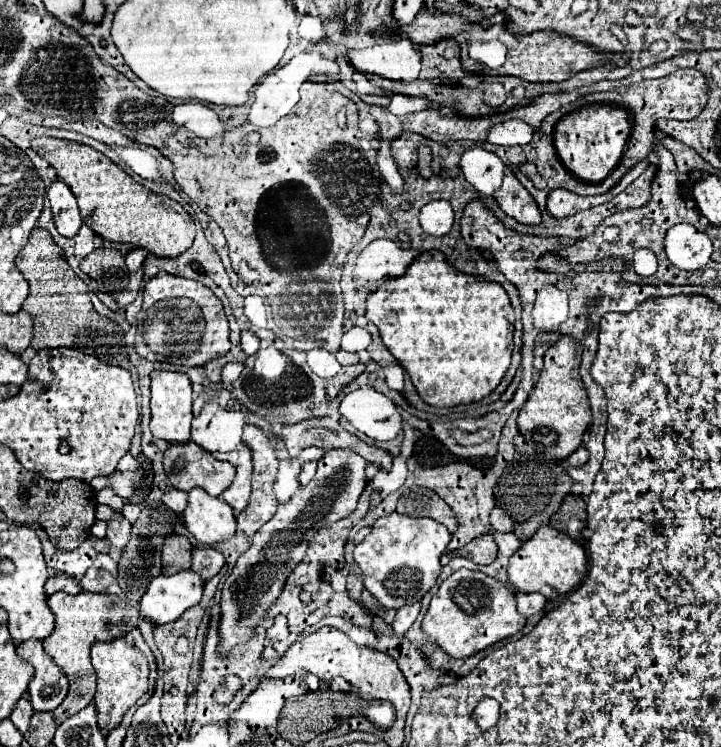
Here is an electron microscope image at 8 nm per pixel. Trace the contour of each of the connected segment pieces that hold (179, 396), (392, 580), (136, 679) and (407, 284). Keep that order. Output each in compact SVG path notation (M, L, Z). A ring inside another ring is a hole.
M151 371L151 433L169 443L189 441L191 419L191 381L187 373Z
M389 513L373 523L371 533L355 545L355 563L363 571L365 589L389 609L399 609L421 597L437 583L441 573L441 555L451 541L451 533L431 517L413 519L401 513Z
M123 637L109 643L95 643L91 647L91 659L97 673L97 691L93 699L99 711L97 723L101 731L111 731L121 723L125 711L147 691L147 659L137 647L129 647Z
M437 249L419 253L405 275L387 279L377 291L369 293L367 319L379 327L385 347L409 373L419 397L433 407L455 407L491 395L511 363L515 315L505 289L499 283L485 281L481 275L455 269Z

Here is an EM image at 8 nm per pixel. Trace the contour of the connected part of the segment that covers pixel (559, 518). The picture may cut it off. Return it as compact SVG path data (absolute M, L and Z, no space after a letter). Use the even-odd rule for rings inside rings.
M569 495L561 503L561 509L553 515L553 521L549 521L549 525L563 531L563 533L567 533L573 539L579 539L581 531L585 527L585 519L587 519L585 507L587 505L585 505L583 497Z

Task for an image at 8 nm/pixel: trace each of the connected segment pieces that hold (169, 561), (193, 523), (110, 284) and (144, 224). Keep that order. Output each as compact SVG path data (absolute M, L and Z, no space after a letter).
M171 535L163 543L163 575L173 575L177 571L191 567L193 545L183 535Z
M195 487L183 511L187 531L203 545L215 545L235 537L233 509L221 499Z
M95 249L81 261L81 271L97 281L101 293L119 293L129 283L125 257L117 249Z
M51 137L33 139L31 149L47 159L51 167L55 167L57 177L65 181L77 197L83 223L89 225L103 239L131 243L159 257L177 257L191 247L195 225L183 205L161 193L145 189L101 151L75 141Z

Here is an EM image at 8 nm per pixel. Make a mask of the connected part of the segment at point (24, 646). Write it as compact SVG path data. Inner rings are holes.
M29 639L17 645L17 655L31 663L35 677L29 683L29 701L35 711L53 711L67 695L67 677L55 661L43 651L39 639Z

